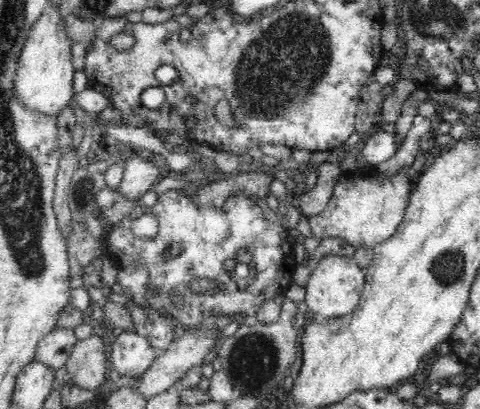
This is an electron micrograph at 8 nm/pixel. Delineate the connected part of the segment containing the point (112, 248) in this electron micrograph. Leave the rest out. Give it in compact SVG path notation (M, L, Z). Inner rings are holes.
M168 189L157 196L156 202L150 209L145 209L150 215L154 215L158 220L158 232L154 238L140 238L132 230L132 223L137 219L140 212L139 208L134 208L132 214L129 214L118 224L112 225L108 230L108 236L99 238L103 248L105 248L106 257L110 258L119 271L129 269L130 266L146 267L148 269L148 286L157 288L157 297L154 291L149 291L145 295L146 305L152 309L162 312L162 315L170 318L173 322L180 322L185 329L195 330L202 328L203 320L210 315L222 314L232 316L235 313L242 313L246 316L254 316L265 302L272 300L276 295L284 295L292 283L292 274L297 267L294 261L293 247L288 240L288 227L281 221L268 221L262 213L262 208L252 199L244 195L231 195L226 201L223 201L218 208L210 205L200 206L190 199L190 195L178 194L174 189ZM220 271L229 273L234 271L238 278L236 285L238 291L230 293L226 290L217 293L206 293L203 295L194 295L188 289L188 282L192 278L216 278ZM172 290L178 290L184 295L185 303L176 309L168 294Z

